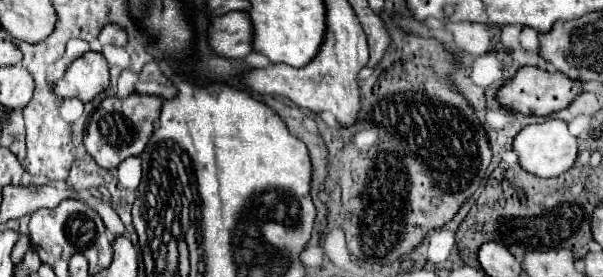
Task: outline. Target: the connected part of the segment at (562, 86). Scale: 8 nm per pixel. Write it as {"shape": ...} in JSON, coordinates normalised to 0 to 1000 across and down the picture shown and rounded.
{"shape":[[[872,238],[872,245],[859,253],[859,267],[826,325],[826,361],[833,383],[839,383],[852,404],[886,412],[886,419],[912,419],[912,412],[939,390],[959,339],[965,339],[962,289],[949,289],[929,260],[909,260],[909,253],[896,253],[889,238]]]}

